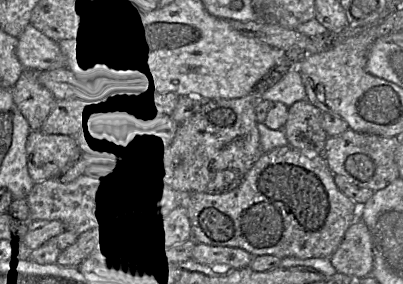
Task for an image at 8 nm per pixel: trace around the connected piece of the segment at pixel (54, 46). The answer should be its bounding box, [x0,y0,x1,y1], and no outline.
[16,24,67,70]

